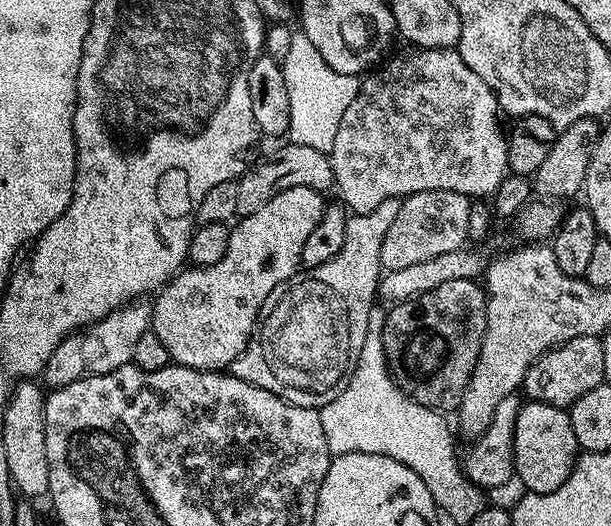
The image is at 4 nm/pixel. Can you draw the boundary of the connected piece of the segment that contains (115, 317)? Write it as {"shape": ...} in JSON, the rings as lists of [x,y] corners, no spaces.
{"shape":[[[134,300],[120,310],[111,312],[103,320],[86,326],[84,330],[70,334],[51,352],[51,360],[47,360],[43,371],[44,385],[49,388],[66,386],[72,382],[80,382],[91,374],[110,374],[119,368],[130,365],[133,361],[135,343],[139,336],[150,333],[151,306],[148,301]]]}

